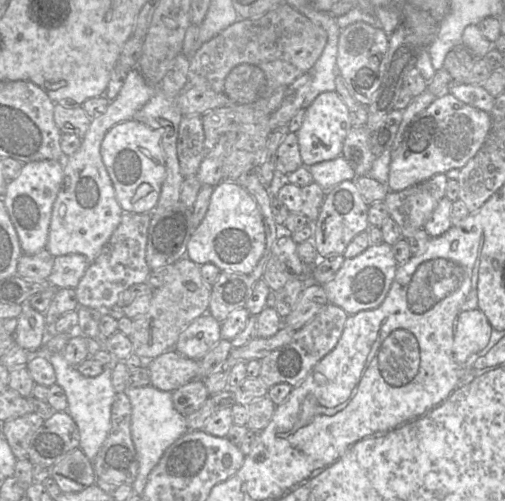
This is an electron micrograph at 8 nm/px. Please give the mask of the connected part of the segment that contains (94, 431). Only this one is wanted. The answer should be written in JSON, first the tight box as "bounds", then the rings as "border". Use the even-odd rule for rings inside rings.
{"bounds":[31,345,116,465],"border":[[[42,345],[36,352],[31,353],[31,357],[38,356],[45,357],[51,362],[56,375],[56,384],[64,390],[67,396],[68,406],[66,412],[72,417],[79,430],[79,448],[93,465],[93,461],[111,429],[111,410],[116,395],[112,385],[111,369],[106,368],[96,377],[87,377],[82,375],[77,367],[70,365],[62,353],[50,353],[45,345]]]}

